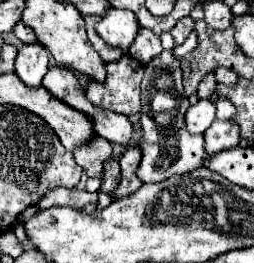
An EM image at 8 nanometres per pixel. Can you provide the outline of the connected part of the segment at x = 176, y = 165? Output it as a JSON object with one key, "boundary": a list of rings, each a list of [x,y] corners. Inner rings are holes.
{"boundary":[[[163,52],[161,56],[153,58],[153,62],[149,62],[145,66],[145,76],[143,76],[143,94],[141,94],[141,102],[143,102],[143,112],[141,112],[141,128],[143,128],[143,136],[139,138],[139,148],[143,150],[143,162],[137,168],[137,174],[141,174],[143,182],[161,182],[173,174],[183,174],[195,168],[201,168],[201,162],[207,158],[207,152],[203,150],[203,136],[193,136],[185,130],[185,122],[183,116],[189,108],[189,102],[183,96],[183,84],[181,84],[181,68],[179,62],[173,58],[173,52]],[[161,76],[171,76],[173,80],[173,90],[175,90],[175,108],[169,110],[155,110],[153,108],[153,84],[157,78]]]}

